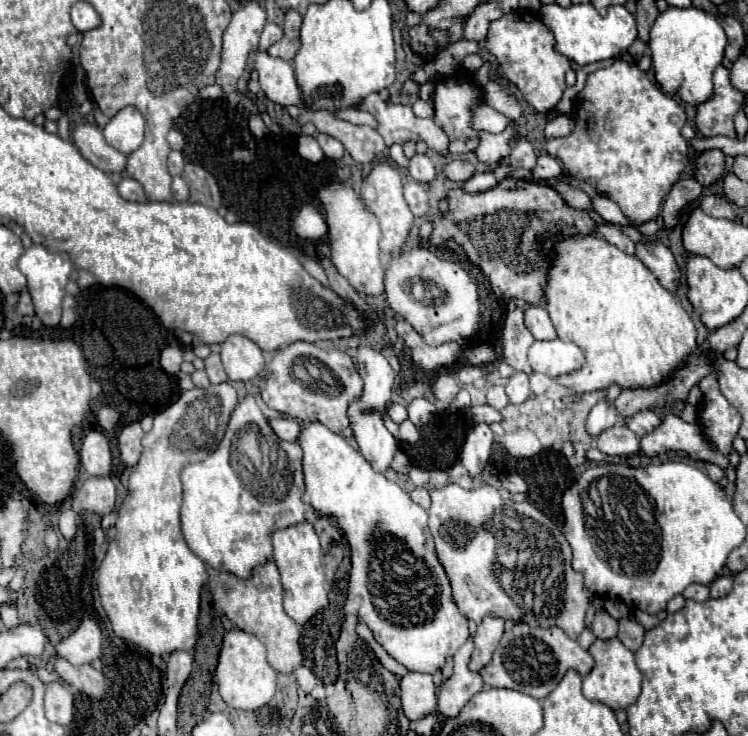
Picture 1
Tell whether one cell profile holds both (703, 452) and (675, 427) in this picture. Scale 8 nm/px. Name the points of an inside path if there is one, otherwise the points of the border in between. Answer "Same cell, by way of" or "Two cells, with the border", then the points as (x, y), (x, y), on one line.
Same cell, by way of (692, 441)

